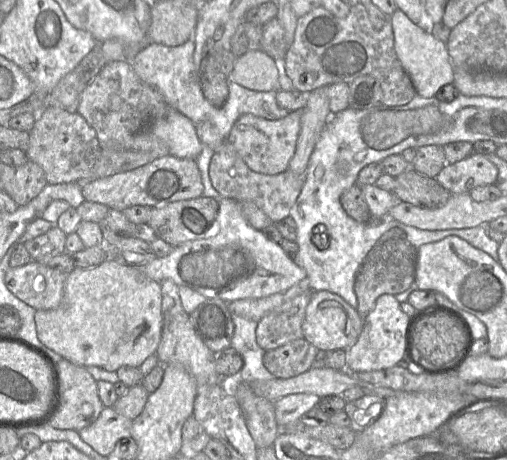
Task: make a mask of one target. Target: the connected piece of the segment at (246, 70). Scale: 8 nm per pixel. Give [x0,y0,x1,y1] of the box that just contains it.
[229,49,279,91]

